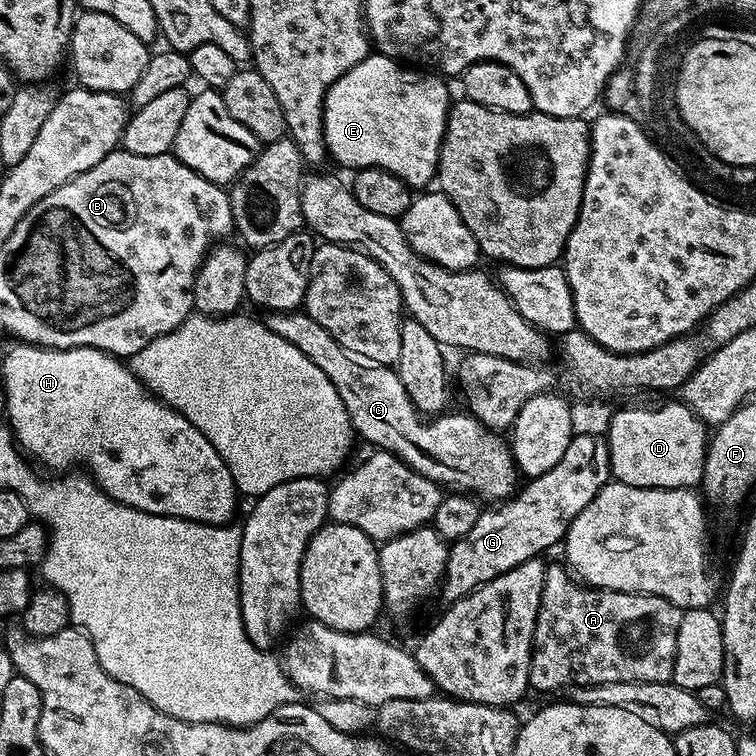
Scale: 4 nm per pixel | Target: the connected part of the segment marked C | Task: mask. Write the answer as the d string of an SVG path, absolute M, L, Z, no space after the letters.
M303 310L268 312L266 323L271 332L298 346L298 350L330 378L334 390L338 390L338 398L346 406L353 433L373 444L373 449L392 452L403 464L409 464L418 474L445 490L475 494L488 502L503 502L516 495L522 476L509 441L505 437L503 440L499 431L485 428L475 415L441 414L425 418L406 394L395 367L365 362L353 356Z

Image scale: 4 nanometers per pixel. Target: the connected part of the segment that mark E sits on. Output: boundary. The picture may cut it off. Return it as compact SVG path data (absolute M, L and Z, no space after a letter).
M379 54L368 55L362 62L358 62L350 70L346 70L346 74L342 74L328 88L328 93L323 104L323 140L327 155L331 158L333 156L338 163L345 164L346 167L352 168L351 170L381 168L397 176L402 183L407 184L413 190L427 189L436 179L436 164L440 160L440 147L442 146L442 138L444 137L444 127L448 121L450 99L448 100L448 88L443 82L445 83L439 75L425 74L423 71L413 70L411 67L405 66L401 61L394 60L390 56L381 56Z

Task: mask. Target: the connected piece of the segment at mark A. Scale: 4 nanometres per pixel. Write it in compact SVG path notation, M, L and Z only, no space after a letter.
M549 563L544 569L542 602L532 635L529 685L535 691L537 688L540 692L556 692L559 688L568 690L581 684L606 682L669 683L674 670L678 622L682 622L682 609L661 596L587 587L577 582L563 563L560 564Z

